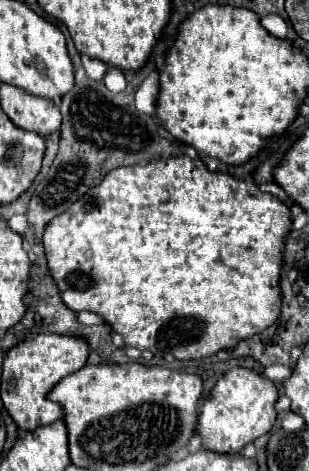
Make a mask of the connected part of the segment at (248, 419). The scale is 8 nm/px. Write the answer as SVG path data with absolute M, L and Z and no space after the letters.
M248 368L228 370L224 376L218 378L218 382L210 390L208 398L204 400L198 412L196 434L202 438L202 446L218 454L240 452L246 444L270 432L272 424L276 422L276 410L274 410L276 400L278 400L278 388L274 386L272 380L266 380L258 372Z

